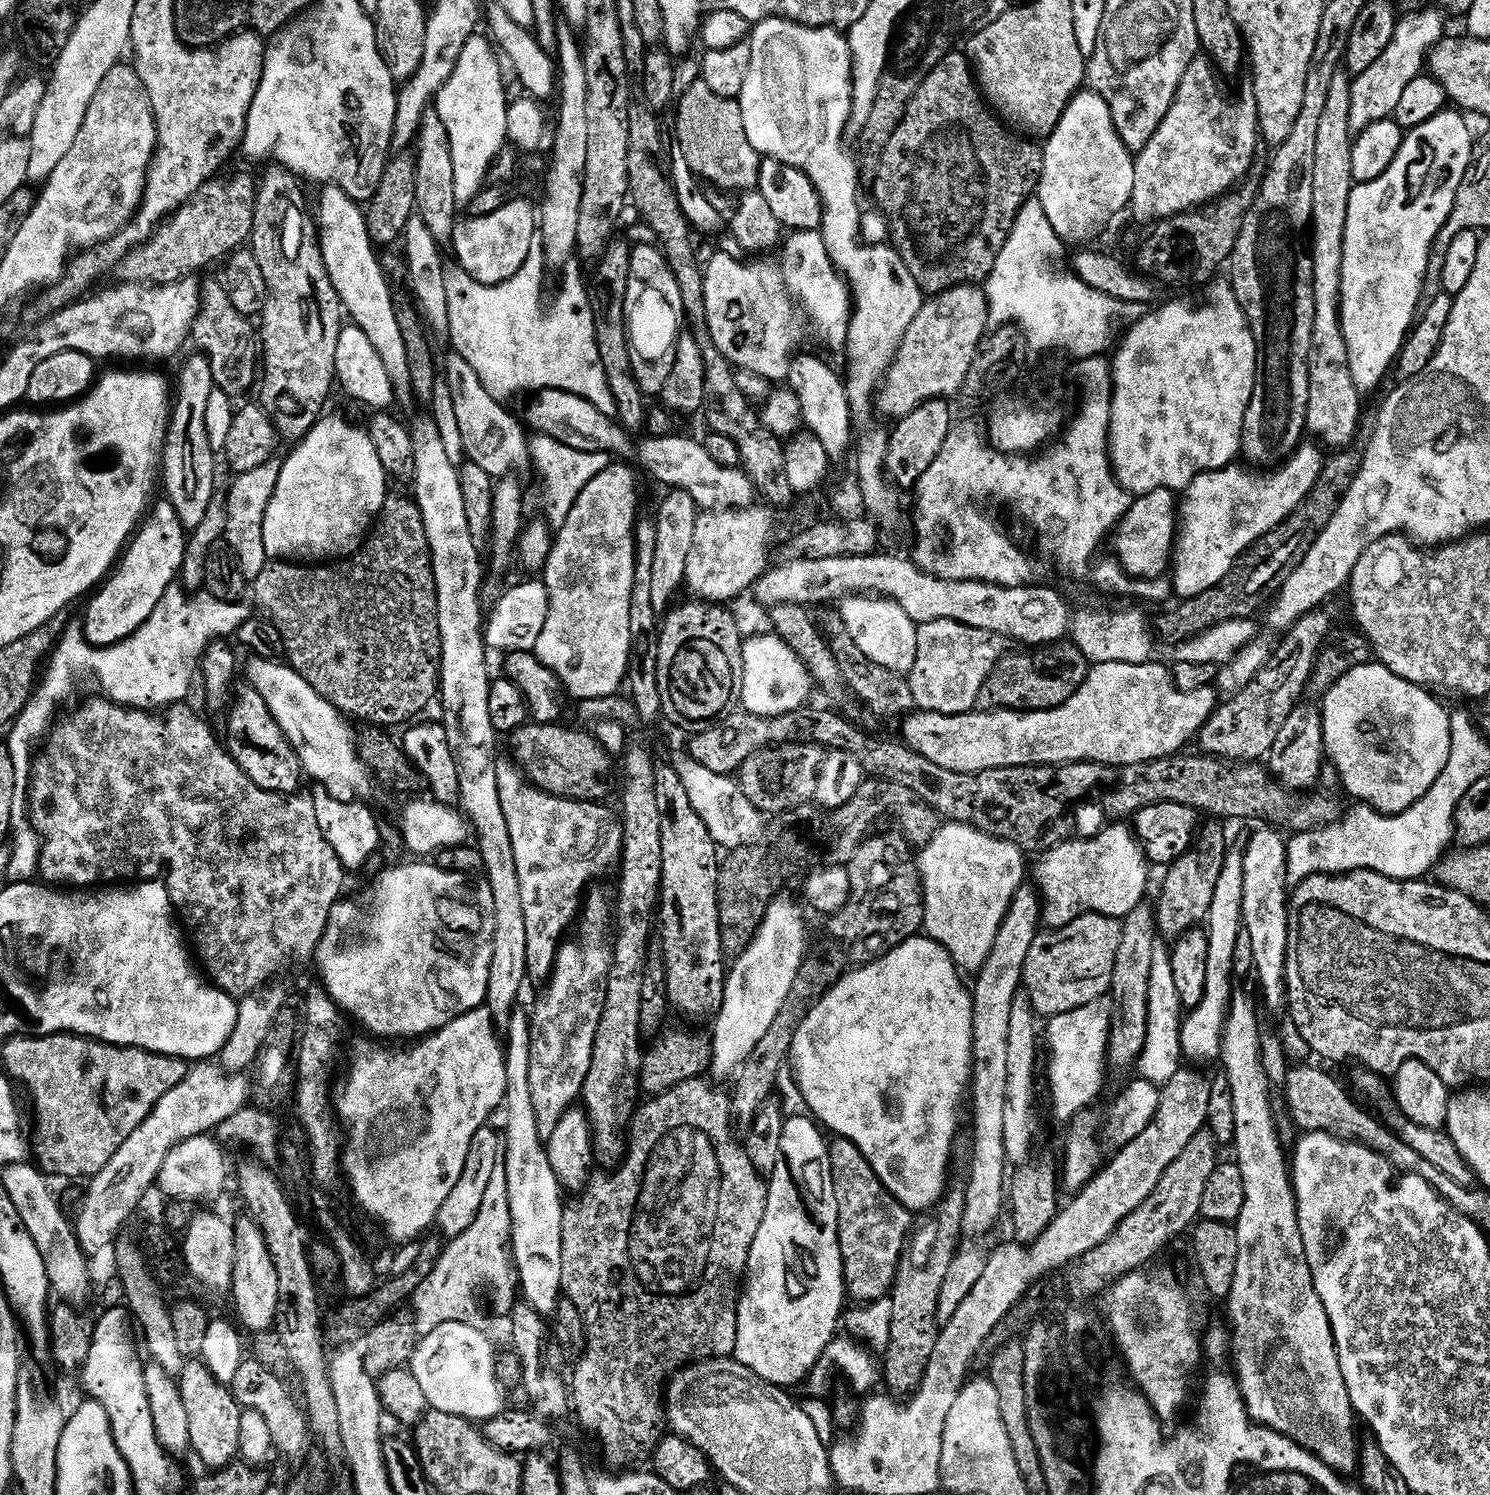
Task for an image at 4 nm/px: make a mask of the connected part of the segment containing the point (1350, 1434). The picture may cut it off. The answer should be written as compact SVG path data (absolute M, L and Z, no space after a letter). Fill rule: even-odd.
M1240 994L1233 995L1224 1028L1222 1065L1228 1071L1226 1083L1231 1088L1234 1106L1234 1160L1242 1170L1242 1182L1246 1182L1246 1206L1242 1206L1240 1219L1234 1225L1240 1246L1238 1270L1232 1293L1226 1301L1228 1316L1232 1319L1230 1356L1236 1359L1234 1376L1239 1383L1244 1405L1248 1407L1248 1415L1259 1427L1269 1428L1290 1438L1338 1473L1355 1473L1359 1469L1362 1453L1362 1444L1356 1441L1357 1421L1354 1419L1350 1394L1346 1390L1346 1378L1342 1378L1330 1318L1322 1298L1318 1298L1306 1258L1296 1213L1296 1189L1292 1186L1290 1160L1287 1155L1284 1157L1280 1132L1272 1117L1273 1089L1263 1070L1261 1049L1260 1020L1251 1002Z

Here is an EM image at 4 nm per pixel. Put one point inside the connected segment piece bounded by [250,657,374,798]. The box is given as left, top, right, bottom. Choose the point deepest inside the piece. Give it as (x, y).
(324, 742)

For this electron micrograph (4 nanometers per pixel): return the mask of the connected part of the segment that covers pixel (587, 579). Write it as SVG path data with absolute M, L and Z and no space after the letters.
M622 464L619 470L612 469L610 472L604 468L606 476L602 473L595 475L592 481L584 488L580 494L574 508L570 511L565 524L557 531L553 541L553 547L549 554L549 558L542 570L542 581L544 582L549 594L549 616L546 620L545 628L542 630L542 636L538 640L535 655L544 666L548 667L554 675L562 682L567 695L576 702L588 701L594 699L602 699L604 697L615 696L621 691L621 686L625 685L629 677L629 669L633 660L632 655L632 598L633 590L636 582L635 566L635 536L636 525L640 518L638 510L640 508L640 492L638 490L638 480L635 474L630 470L629 465Z

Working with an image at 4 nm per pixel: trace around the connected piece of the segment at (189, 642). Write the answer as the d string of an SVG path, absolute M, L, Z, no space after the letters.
M179 583L171 584L170 587L167 588L166 594L162 596L161 602L159 602L158 606L155 608L155 614L154 616L149 619L143 627L140 628L139 631L135 633L135 635L125 641L123 641L123 644L121 645L120 650L122 650L123 654L128 656L132 656L135 654L136 650L136 657L134 658L114 658L113 651L110 650L98 650L93 648L91 644L89 643L88 639L85 637L85 628L84 628L84 621L80 618L75 618L70 622L70 624L67 626L65 632L63 632L63 636L61 637L59 643L57 644L57 647L52 651L48 663L47 663L47 670L46 674L41 677L41 680L39 681L39 684L37 685L37 688L35 689L35 692L33 693L33 696L29 699L27 704L24 706L21 714L14 720L13 724L11 725L11 728L9 729L10 736L9 738L6 738L6 743L8 745L8 749L10 750L11 754L11 760L15 764L15 788L14 788L14 805L13 809L11 811L11 840L10 840L10 847L11 847L11 858L10 858L10 867L7 871L7 878L9 880L9 883L29 883L30 881L33 881L38 874L39 871L39 864L40 864L40 850L42 843L40 841L40 836L36 834L35 829L31 828L31 819L29 818L30 814L28 811L28 793L31 787L31 773L32 773L32 766L30 766L32 762L32 746L34 742L40 740L43 741L48 735L49 732L52 730L54 726L53 718L56 714L56 712L61 708L62 704L68 702L71 700L72 696L81 688L82 685L84 685L88 678L94 676L97 678L101 688L104 690L103 695L105 697L108 697L111 699L112 703L122 705L124 708L132 708L132 709L138 709L140 711L151 711L151 712L160 712L163 711L162 709L164 706L165 708L172 708L178 705L181 705L182 703L185 703L184 701L190 694L192 690L192 686L194 684L194 676L197 677L198 669L200 666L200 663L202 661L202 657L207 650L208 646L215 640L218 639L229 639L230 637L233 637L234 635L237 635L239 629L252 618L252 610L249 605L246 605L245 603L240 604L230 604L226 602L222 602L220 600L216 600L210 595L203 595L202 598L188 598L186 595L187 591L185 590L183 585L180 585Z

